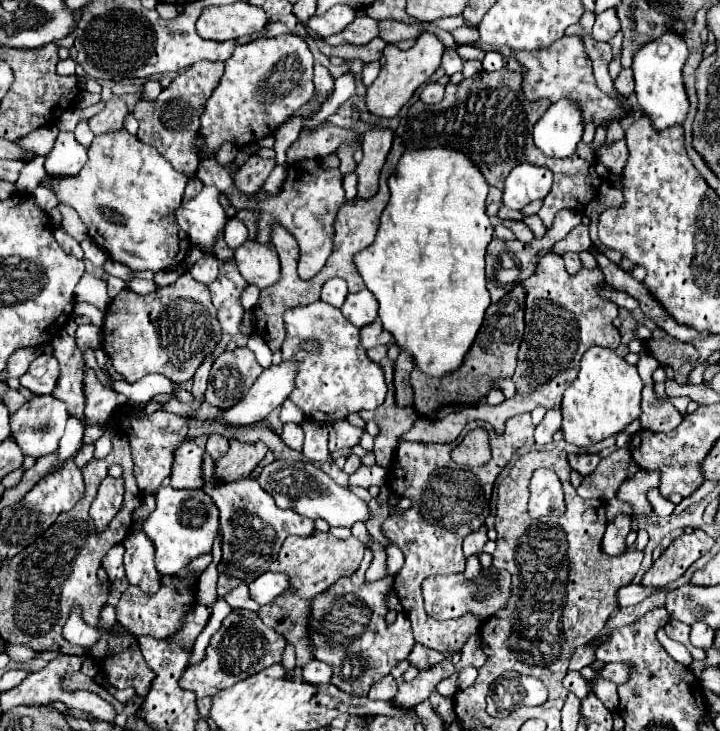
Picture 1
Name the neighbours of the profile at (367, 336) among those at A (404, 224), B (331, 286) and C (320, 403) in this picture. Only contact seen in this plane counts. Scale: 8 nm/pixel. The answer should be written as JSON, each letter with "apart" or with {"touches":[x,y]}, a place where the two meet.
{"A":{"touches":[385,329]},"B":"apart","C":{"touches":[359,341]}}

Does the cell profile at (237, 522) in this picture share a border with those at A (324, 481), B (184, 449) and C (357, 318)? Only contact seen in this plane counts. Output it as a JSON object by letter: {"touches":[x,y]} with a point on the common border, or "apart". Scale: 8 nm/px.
{"A":{"touches":[283,507]},"B":{"touches":[200,470]},"C":"apart"}

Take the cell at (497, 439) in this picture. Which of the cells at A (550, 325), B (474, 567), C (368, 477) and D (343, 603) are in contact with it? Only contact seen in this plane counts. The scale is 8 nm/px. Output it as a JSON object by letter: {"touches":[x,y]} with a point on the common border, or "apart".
{"A":{"touches":[427,442]},"B":{"touches":[465,564]},"C":{"touches":[386,476]},"D":{"touches":[411,626]}}

